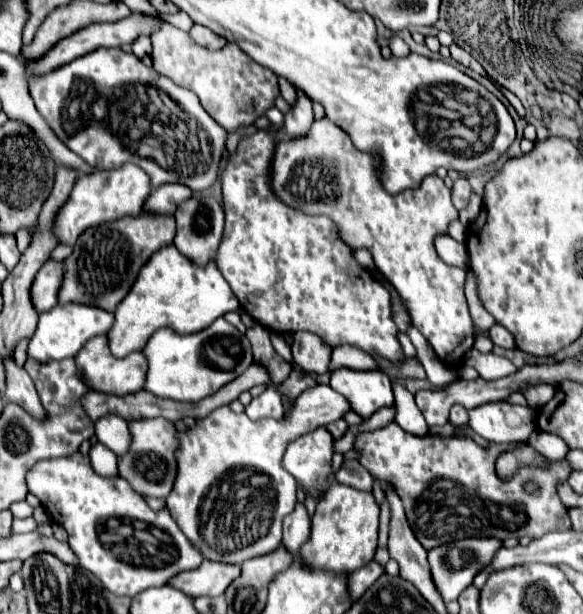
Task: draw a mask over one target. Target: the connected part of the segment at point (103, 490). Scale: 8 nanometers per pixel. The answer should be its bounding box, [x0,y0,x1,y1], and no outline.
[27,453,203,597]

